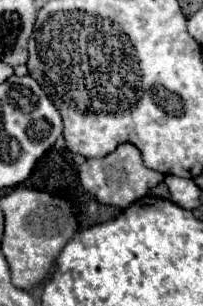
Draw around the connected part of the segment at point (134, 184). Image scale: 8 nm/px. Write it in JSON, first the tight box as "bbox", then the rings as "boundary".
{"bbox":[79,145,163,207],"boundary":[[[119,145],[113,153],[99,157],[99,159],[87,159],[79,167],[79,181],[85,191],[93,193],[99,203],[115,205],[115,207],[129,207],[133,201],[145,197],[149,189],[159,185],[163,181],[163,175],[159,171],[147,169],[143,165],[141,153],[133,145]]]}

